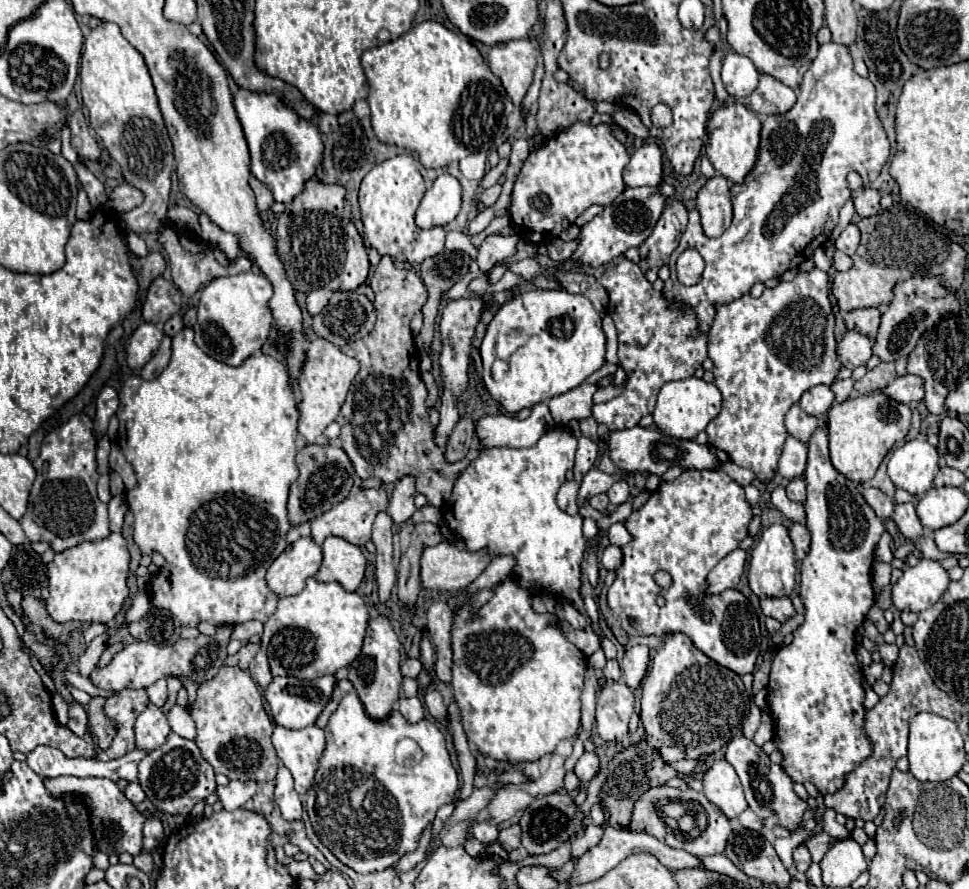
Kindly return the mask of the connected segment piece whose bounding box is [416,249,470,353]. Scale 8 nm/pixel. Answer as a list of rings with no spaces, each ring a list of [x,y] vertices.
[[[442,251],[422,263],[422,281],[428,289],[428,301],[422,307],[424,315],[424,327],[420,335],[416,335],[416,345],[420,347],[422,353],[430,351],[432,343],[432,333],[434,333],[434,323],[438,315],[438,305],[442,295],[456,283],[460,281],[470,267],[470,257],[462,251]]]

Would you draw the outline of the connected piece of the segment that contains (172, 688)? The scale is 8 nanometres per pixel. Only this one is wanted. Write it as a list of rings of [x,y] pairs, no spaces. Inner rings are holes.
[[[168,677],[168,701],[164,705],[164,713],[168,713],[168,709],[176,703],[176,693],[178,689],[182,689],[182,681],[180,677]]]

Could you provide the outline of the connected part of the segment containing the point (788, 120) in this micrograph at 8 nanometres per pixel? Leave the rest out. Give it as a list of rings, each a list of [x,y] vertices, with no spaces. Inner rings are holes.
[[[836,43],[820,45],[816,59],[812,61],[810,69],[806,71],[802,79],[796,105],[782,115],[770,115],[762,121],[760,147],[758,147],[754,169],[746,175],[746,181],[730,183],[730,193],[732,193],[732,203],[734,203],[732,225],[724,231],[724,235],[710,239],[702,233],[698,211],[696,209],[688,211],[690,221],[688,221],[686,231],[680,237],[678,249],[670,255],[668,267],[672,275],[664,283],[662,295],[668,301],[678,301],[678,303],[670,303],[672,309],[682,309],[682,307],[692,309],[698,321],[700,335],[706,335],[710,331],[710,325],[716,315],[714,311],[716,303],[734,301],[742,297],[744,293],[748,293],[754,283],[758,281],[764,283],[766,279],[780,277],[788,269],[798,267],[804,259],[810,257],[814,249],[822,247],[828,241],[830,233],[838,225],[838,213],[842,205],[852,195],[848,187],[848,179],[846,179],[850,171],[856,171],[861,176],[865,187],[869,187],[870,183],[880,175],[884,163],[890,157],[890,141],[876,115],[874,97],[876,97],[874,85],[854,71],[848,47],[836,45]],[[686,247],[698,249],[706,261],[706,269],[704,269],[700,283],[692,287],[682,285],[674,273],[676,257]]]

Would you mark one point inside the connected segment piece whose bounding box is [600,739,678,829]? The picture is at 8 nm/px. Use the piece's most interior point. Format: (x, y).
(630, 773)

